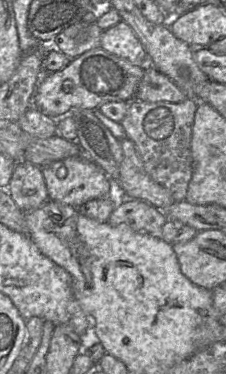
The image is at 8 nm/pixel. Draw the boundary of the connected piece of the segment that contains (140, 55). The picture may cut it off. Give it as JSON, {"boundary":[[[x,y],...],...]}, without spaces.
{"boundary":[[[122,20],[103,31],[100,48],[131,63],[148,64],[144,46],[132,28]]]}

